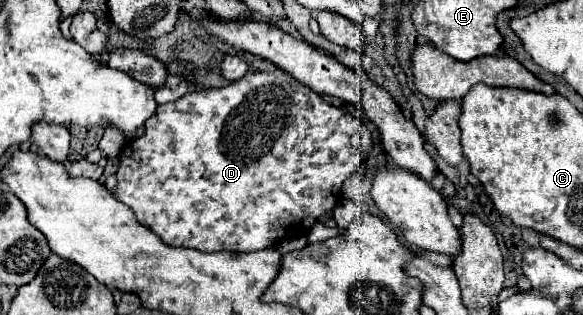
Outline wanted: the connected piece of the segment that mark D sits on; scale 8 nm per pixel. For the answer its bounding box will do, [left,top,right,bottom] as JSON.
[113,69,371,253]

